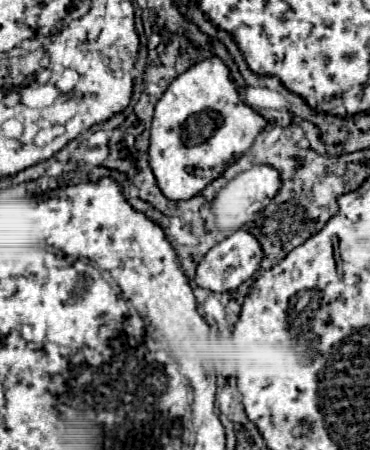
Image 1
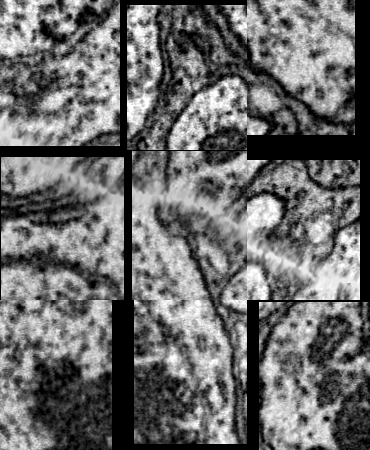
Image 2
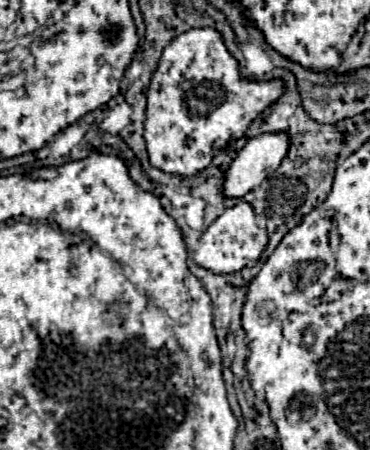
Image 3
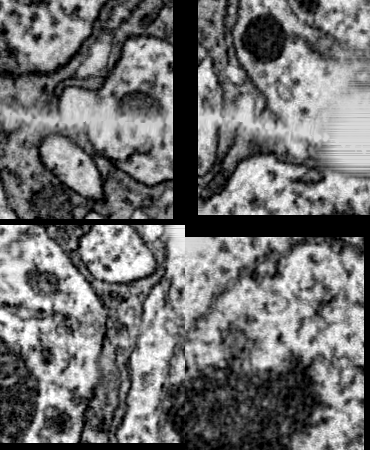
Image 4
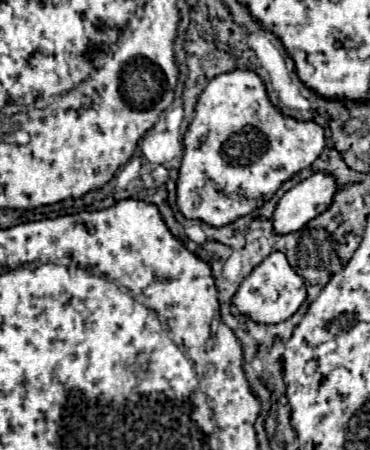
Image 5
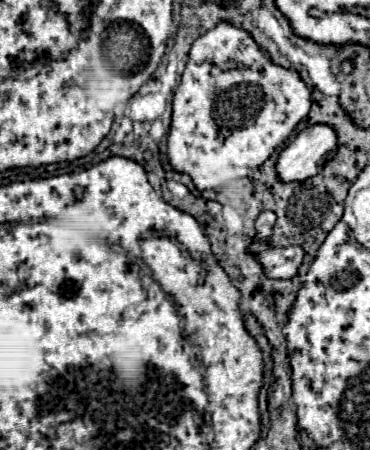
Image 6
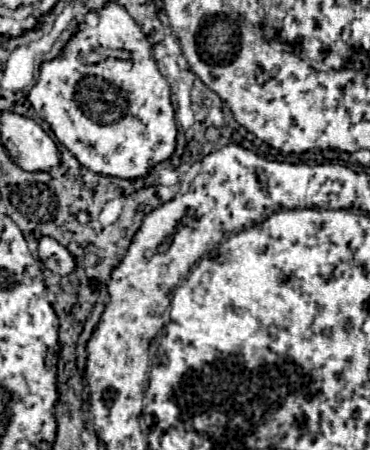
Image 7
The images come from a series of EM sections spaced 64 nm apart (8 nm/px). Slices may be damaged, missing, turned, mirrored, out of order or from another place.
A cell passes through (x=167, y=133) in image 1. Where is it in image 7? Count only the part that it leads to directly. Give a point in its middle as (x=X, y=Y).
(x=103, y=96)

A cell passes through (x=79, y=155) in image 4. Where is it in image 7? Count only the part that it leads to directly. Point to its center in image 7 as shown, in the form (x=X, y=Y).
(x=24, y=141)

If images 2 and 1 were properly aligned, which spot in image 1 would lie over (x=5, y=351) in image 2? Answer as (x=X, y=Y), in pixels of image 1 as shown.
(x=9, y=339)

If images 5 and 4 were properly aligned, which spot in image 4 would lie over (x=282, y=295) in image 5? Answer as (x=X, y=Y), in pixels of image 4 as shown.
(x=95, y=251)

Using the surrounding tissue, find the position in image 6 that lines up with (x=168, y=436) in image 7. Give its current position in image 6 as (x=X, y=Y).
(x=190, y=442)

